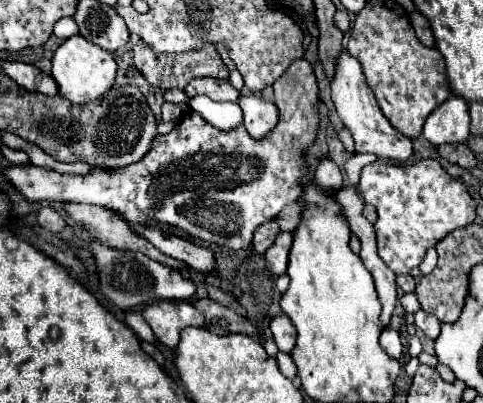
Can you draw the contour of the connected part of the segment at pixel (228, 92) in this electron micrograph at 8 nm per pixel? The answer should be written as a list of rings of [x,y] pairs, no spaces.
[[[194,79],[184,89],[188,97],[206,95],[214,101],[238,101],[240,93],[230,85],[228,79]]]

